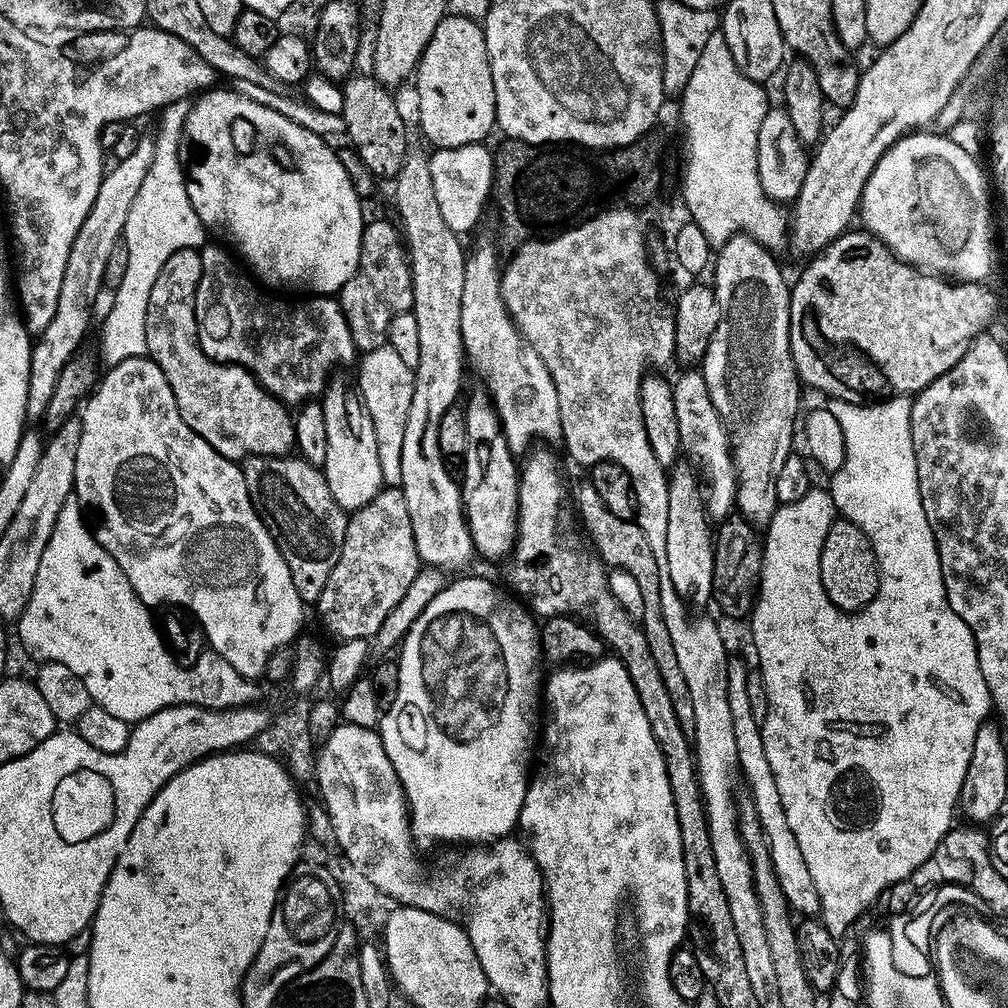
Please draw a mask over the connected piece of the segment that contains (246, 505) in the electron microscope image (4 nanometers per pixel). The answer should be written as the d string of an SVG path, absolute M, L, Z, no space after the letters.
M148 356L128 358L109 367L107 371L105 376L103 373L95 391L87 397L82 415L79 417L82 422L82 438L78 442L78 458L74 462L74 495L77 501L81 505L89 504L90 507L96 508L97 514L100 515L100 544L117 560L126 578L132 583L137 598L145 607L157 610L163 604L173 604L176 607L173 609L191 614L202 629L207 647L211 651L224 658L238 674L249 678L263 677L268 666L268 656L279 648L289 647L301 635L300 623L304 620L306 605L300 598L300 588L290 574L289 564L284 560L280 547L276 545L272 533L256 513L256 508L252 504L253 493L246 490L246 472L240 469L243 467L239 463L215 452L210 442L206 442L192 432L190 426L186 426L186 422L180 416L170 382L166 382L166 374Z

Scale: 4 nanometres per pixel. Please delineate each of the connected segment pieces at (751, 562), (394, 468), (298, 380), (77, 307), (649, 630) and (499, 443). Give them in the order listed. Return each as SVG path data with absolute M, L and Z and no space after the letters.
M739 514L719 521L714 532L715 548L712 553L712 600L732 620L740 620L751 613L758 595L760 577L764 571L764 546L757 525Z
M382 347L373 352L365 352L359 357L359 395L374 422L374 434L378 438L378 462L382 466L385 485L396 486L402 474L402 430L406 430L406 414L410 414L410 398L414 398L414 369L406 366L397 352L390 347Z
M211 242L199 249L200 277L194 314L200 349L221 364L245 368L285 406L315 401L328 387L332 367L348 364L352 359L353 363L358 356L339 299L316 294L304 298L301 304L279 300L279 295L269 294L239 263L236 265L229 252Z
M141 135L127 156L117 159L116 165L105 171L98 186L98 195L94 197L94 206L86 214L86 222L78 230L70 246L70 258L66 258L66 274L62 274L62 290L58 294L58 310L50 318L50 326L35 337L28 379L28 397L26 398L26 417L29 421L39 421L50 406L50 394L54 394L58 378L66 362L77 355L76 347L88 330L88 319L92 316L92 303L100 292L100 283L104 280L104 271L108 268L108 259L112 251L121 243L126 218L130 218L130 206L138 198L138 190L150 170L156 157L156 142L151 135Z
M591 482L584 485L576 492L576 508L580 511L580 520L592 539L595 555L609 569L621 568L630 574L638 582L642 590L643 605L645 612L642 617L642 629L649 643L649 650L653 652L654 662L665 680L666 690L669 691L673 700L676 716L681 726L688 734L694 733L694 706L690 702L690 690L686 690L686 682L682 678L682 670L678 666L678 658L674 654L674 642L670 642L670 630L666 630L666 622L662 618L662 606L660 605L660 585L662 583L662 569L656 561L656 552L650 546L648 535L643 532L635 519L623 520L614 518L610 510L606 510L606 502L598 494L598 490Z
M479 391L470 393L468 404L463 405L469 446L468 457L464 459L464 479L459 481L460 497L464 500L464 517L468 520L475 553L488 560L503 561L516 544L516 519L520 517L520 473L517 457L506 442L504 428L500 425L496 408L492 405L492 397L487 391Z

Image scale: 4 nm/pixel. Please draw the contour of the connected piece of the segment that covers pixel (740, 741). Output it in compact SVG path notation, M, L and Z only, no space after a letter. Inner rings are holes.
M736 658L729 659L728 662L728 701L730 702L730 718L732 719L732 725L734 726L734 742L736 743L736 758L738 761L739 771L742 773L742 780L748 783L748 788L752 791L752 804L756 807L756 816L760 819L760 828L759 831L768 841L768 848L770 850L771 862L773 864L773 870L775 870L775 874L777 876L777 880L779 882L779 886L786 898L786 903L788 903L789 907L796 913L796 911L800 912L799 915L812 918L816 915L819 915L820 912L820 899L818 898L818 894L816 889L814 889L814 882L812 877L810 877L810 870L806 867L805 858L802 857L801 850L798 849L797 839L794 838L794 830L790 830L790 822L786 822L786 810L782 810L782 798L778 794L778 782L774 782L774 774L770 770L770 762L766 762L766 746L762 742L762 734L760 733L761 721L759 719L756 720L756 716L752 713L752 696L748 693L748 672L744 669L744 664L740 660L736 660Z

